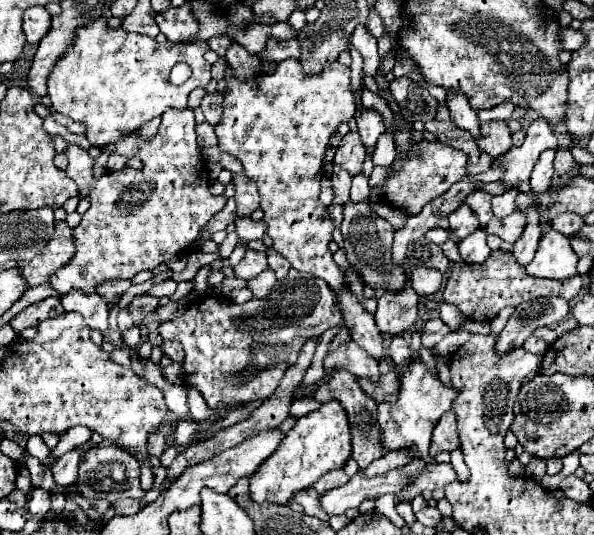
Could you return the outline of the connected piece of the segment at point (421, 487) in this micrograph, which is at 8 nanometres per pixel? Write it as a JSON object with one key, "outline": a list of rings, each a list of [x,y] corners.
{"outline":[[[430,463],[428,473],[422,473],[416,477],[416,481],[406,489],[404,495],[396,497],[396,501],[412,501],[422,491],[434,491],[434,489],[446,489],[450,483],[458,479],[454,467],[450,463]]]}

